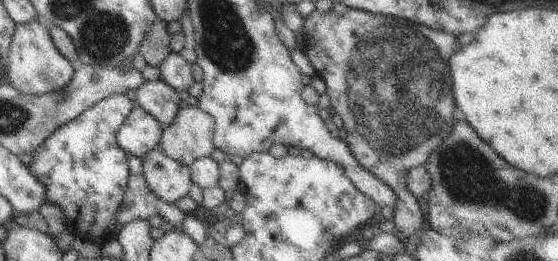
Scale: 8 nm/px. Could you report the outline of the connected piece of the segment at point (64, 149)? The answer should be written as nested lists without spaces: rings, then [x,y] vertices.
[[[126,94],[104,98],[80,113],[78,117],[57,127],[35,149],[34,159],[27,165],[27,168],[35,175],[35,179],[45,187],[44,202],[60,207],[60,211],[64,213],[65,227],[75,238],[102,245],[118,235],[118,231],[115,231],[119,223],[116,216],[120,213],[123,204],[130,172],[127,153],[117,145],[116,134],[134,105],[128,100]]]

